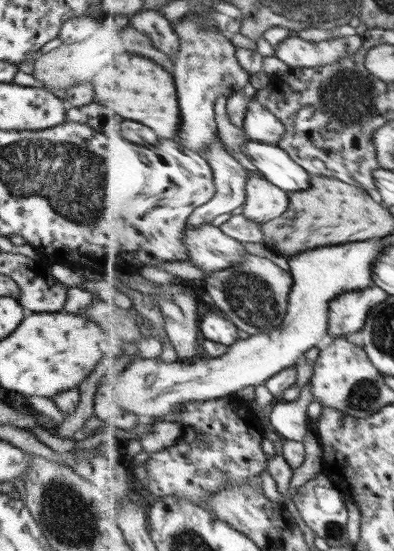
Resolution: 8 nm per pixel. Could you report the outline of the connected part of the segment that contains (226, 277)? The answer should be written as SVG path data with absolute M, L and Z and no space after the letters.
M248 253L244 256L244 262L211 272L204 281L207 293L214 304L238 326L240 331L243 330L251 336L268 337L285 322L294 279L290 271L282 270L272 260Z

